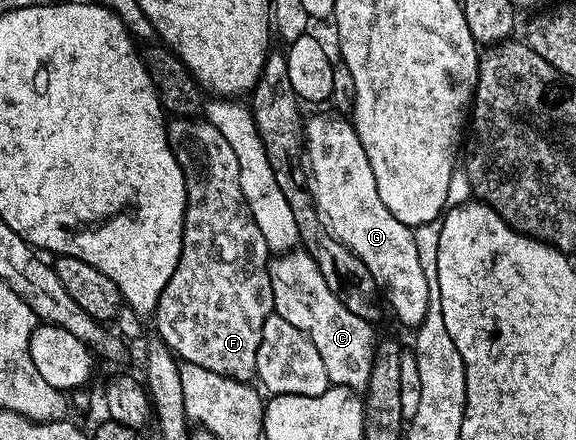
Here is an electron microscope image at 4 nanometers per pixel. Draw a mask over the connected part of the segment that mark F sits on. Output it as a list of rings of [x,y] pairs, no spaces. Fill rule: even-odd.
[[[177,116],[169,119],[166,127],[166,135],[170,141],[170,147],[176,158],[176,164],[184,174],[186,181],[186,219],[182,225],[182,242],[180,260],[177,262],[176,271],[173,272],[172,278],[168,280],[164,290],[161,292],[160,300],[157,302],[157,308],[154,313],[156,320],[155,333],[162,339],[170,350],[181,360],[186,360],[197,366],[202,366],[206,370],[224,375],[226,378],[232,378],[241,382],[251,381],[255,376],[256,351],[260,346],[260,337],[263,332],[264,321],[274,311],[274,293],[272,292],[269,260],[272,252],[267,248],[267,241],[264,240],[264,234],[261,232],[259,225],[254,222],[249,208],[244,200],[244,192],[240,188],[240,166],[236,164],[236,152],[228,145],[228,140],[216,132],[216,128],[211,122],[203,120],[201,117],[180,118]]]

